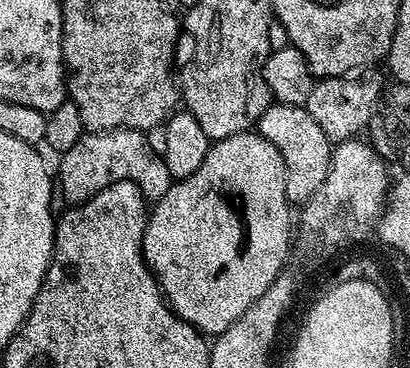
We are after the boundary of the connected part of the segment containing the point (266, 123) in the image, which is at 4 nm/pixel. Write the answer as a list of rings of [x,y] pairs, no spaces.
[[[285,103],[269,104],[256,129],[282,153],[287,171],[286,191],[289,202],[294,205],[306,203],[328,176],[332,152],[331,140],[322,132],[305,106],[290,106]]]

